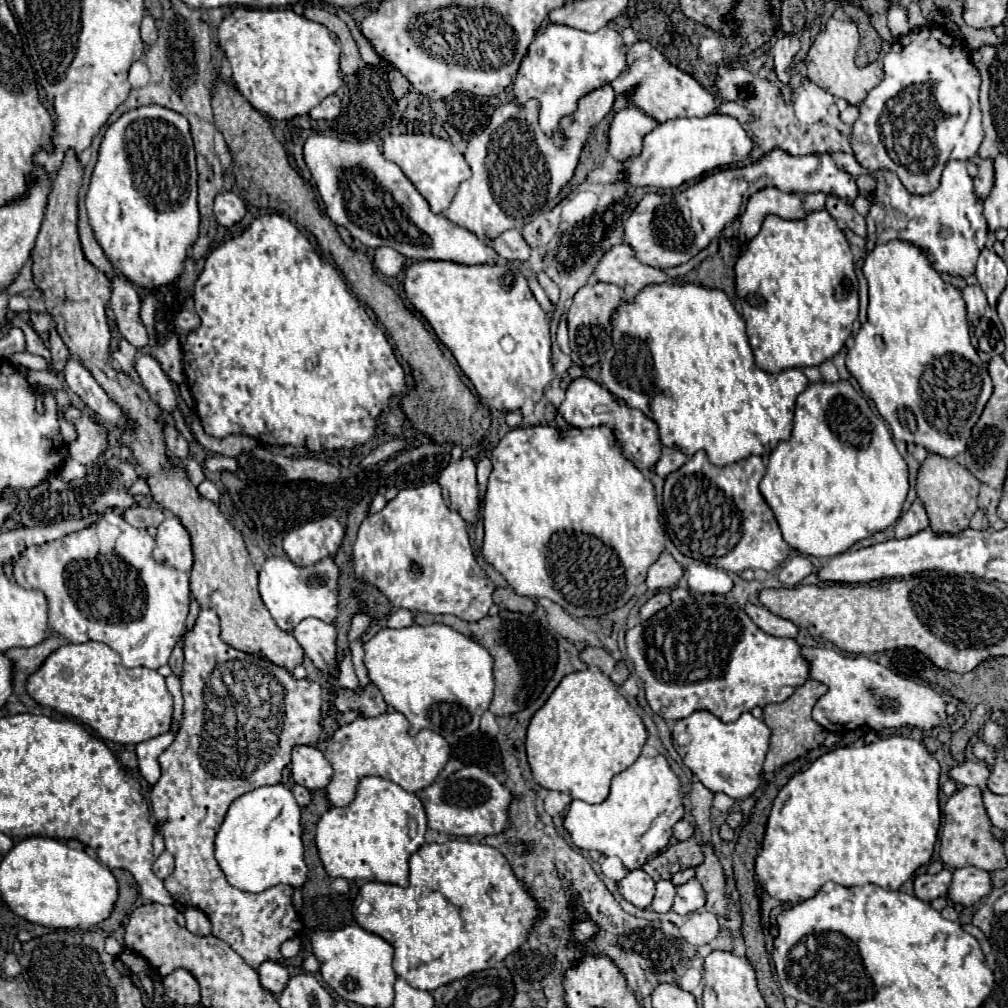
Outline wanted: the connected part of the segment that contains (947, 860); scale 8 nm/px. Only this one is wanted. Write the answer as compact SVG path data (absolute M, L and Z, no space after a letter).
M978 787L958 789L944 807L944 829L940 837L940 859L950 869L960 867L980 867L986 871L996 871L1006 867L1006 857L1002 843L990 831L990 819L982 803L982 791Z

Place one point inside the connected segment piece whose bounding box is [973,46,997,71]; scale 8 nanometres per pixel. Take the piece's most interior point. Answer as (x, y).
(988, 55)

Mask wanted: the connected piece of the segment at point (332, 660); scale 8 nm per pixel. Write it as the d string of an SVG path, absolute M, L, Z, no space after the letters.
M308 617L294 627L292 635L302 645L304 653L312 659L314 667L328 681L334 681L336 673L338 673L338 667L336 667L336 627L324 623L316 617Z

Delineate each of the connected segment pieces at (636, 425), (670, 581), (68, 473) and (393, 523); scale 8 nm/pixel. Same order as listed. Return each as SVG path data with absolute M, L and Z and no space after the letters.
M578 377L574 379L568 389L566 389L566 399L560 405L560 415L566 419L568 425L584 429L584 427L598 427L604 425L608 421L608 425L614 429L616 439L622 445L624 455L640 469L640 471L650 471L658 457L660 457L660 437L658 437L658 429L656 423L646 417L644 413L636 411L636 409L628 409L624 405L624 401L612 397L612 393L608 393L608 389L604 389L604 385L598 385L596 381L588 379L588 377Z
M662 553L648 569L648 577L646 577L646 585L652 591L660 591L660 589L670 589L678 583L678 579L682 577L682 567L674 561L674 557L670 553Z
M68 457L63 463L65 464L61 468L61 475L66 482L83 478L88 472L88 467L73 462L70 457Z
M440 485L402 489L386 507L368 515L354 543L358 581L374 585L394 607L426 613L448 613L464 621L480 621L492 607L494 585L474 559L468 523L448 509Z

